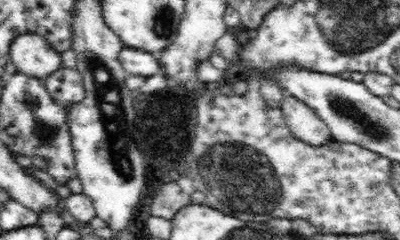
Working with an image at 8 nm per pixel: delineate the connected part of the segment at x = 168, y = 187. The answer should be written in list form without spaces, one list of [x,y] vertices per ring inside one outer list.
[[[163,182],[151,200],[151,215],[173,219],[179,208],[191,202],[190,193],[185,192],[178,182]]]

